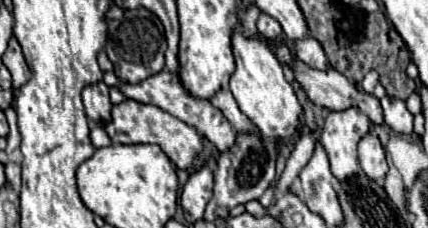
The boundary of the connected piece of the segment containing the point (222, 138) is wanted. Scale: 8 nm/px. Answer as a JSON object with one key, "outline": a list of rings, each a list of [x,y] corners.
{"outline":[[[105,71],[105,73],[103,73],[103,81],[105,81],[109,87],[119,87],[125,97],[135,99],[135,101],[139,101],[139,103],[157,105],[157,107],[161,107],[163,111],[171,113],[173,117],[177,117],[177,119],[185,121],[187,125],[195,127],[203,137],[207,137],[207,139],[217,147],[217,151],[229,149],[229,147],[231,147],[231,141],[235,141],[235,131],[233,131],[231,123],[225,119],[225,115],[221,113],[221,109],[213,107],[211,101],[207,101],[207,99],[195,99],[195,97],[187,95],[187,91],[179,85],[179,79],[177,79],[173,73],[169,73],[169,71],[161,71],[161,73],[157,73],[157,75],[151,75],[151,77],[147,77],[147,81],[141,81],[141,83],[137,83],[137,85],[121,83],[113,71]]]}

